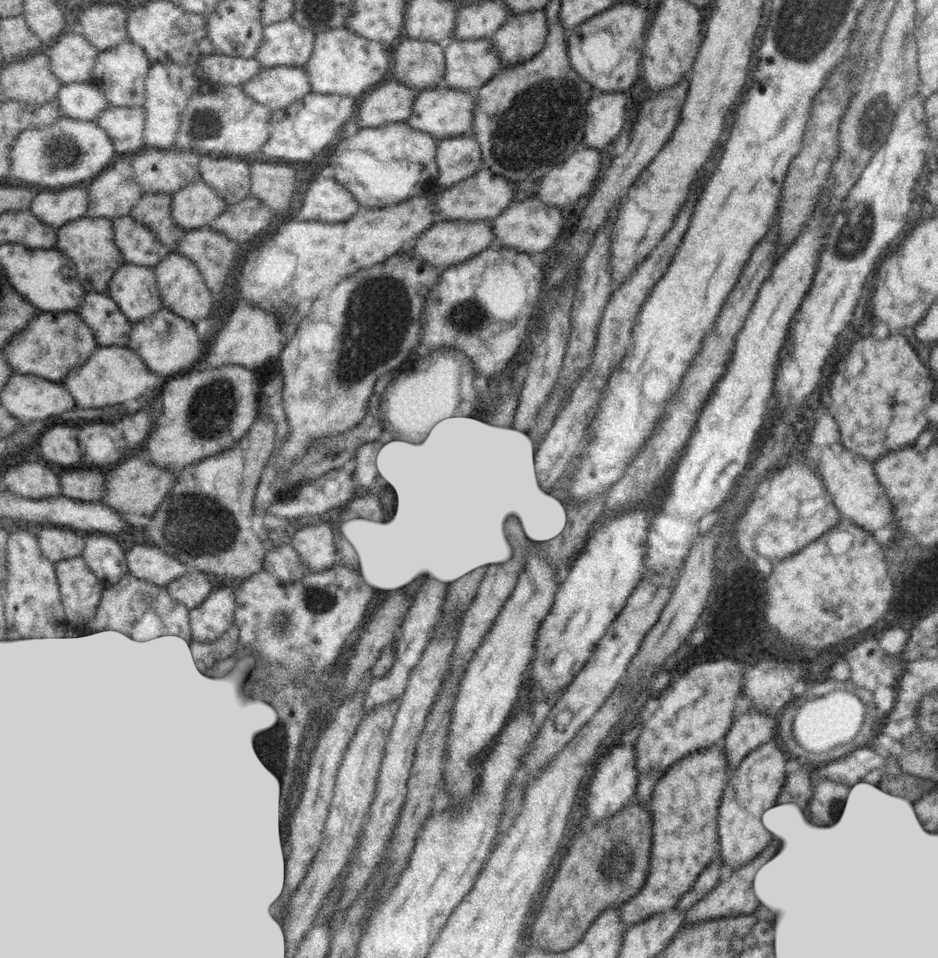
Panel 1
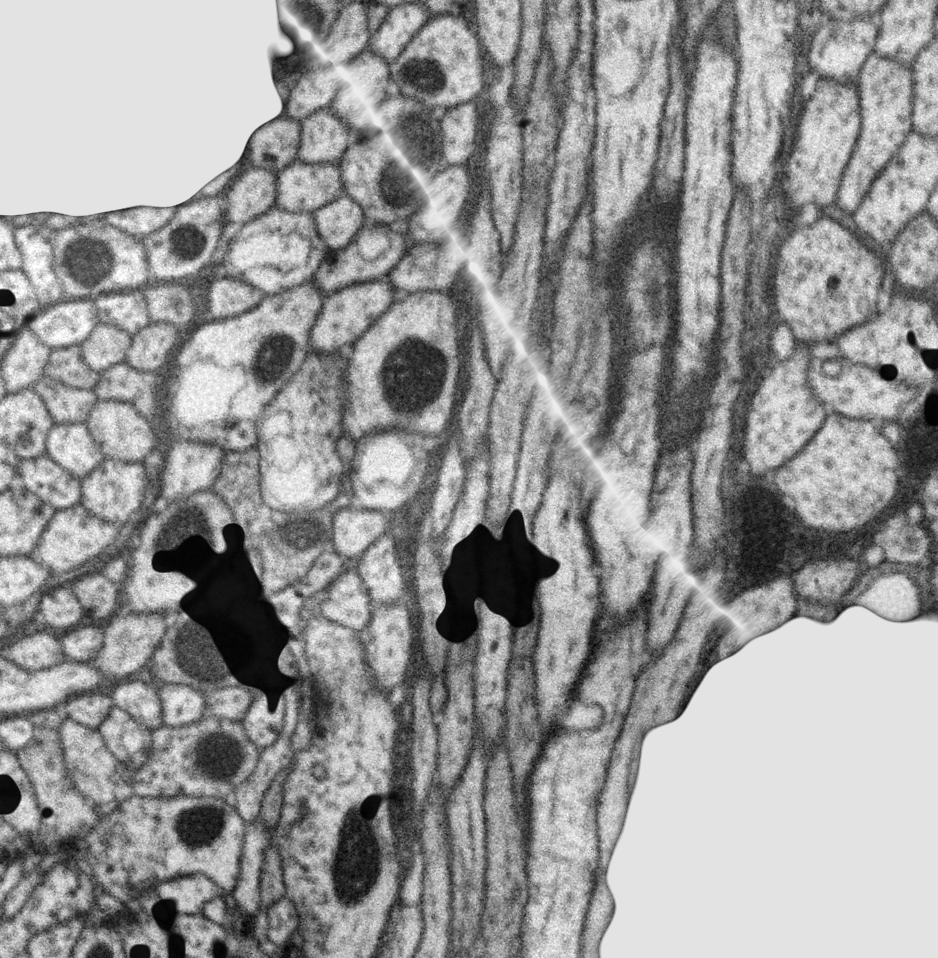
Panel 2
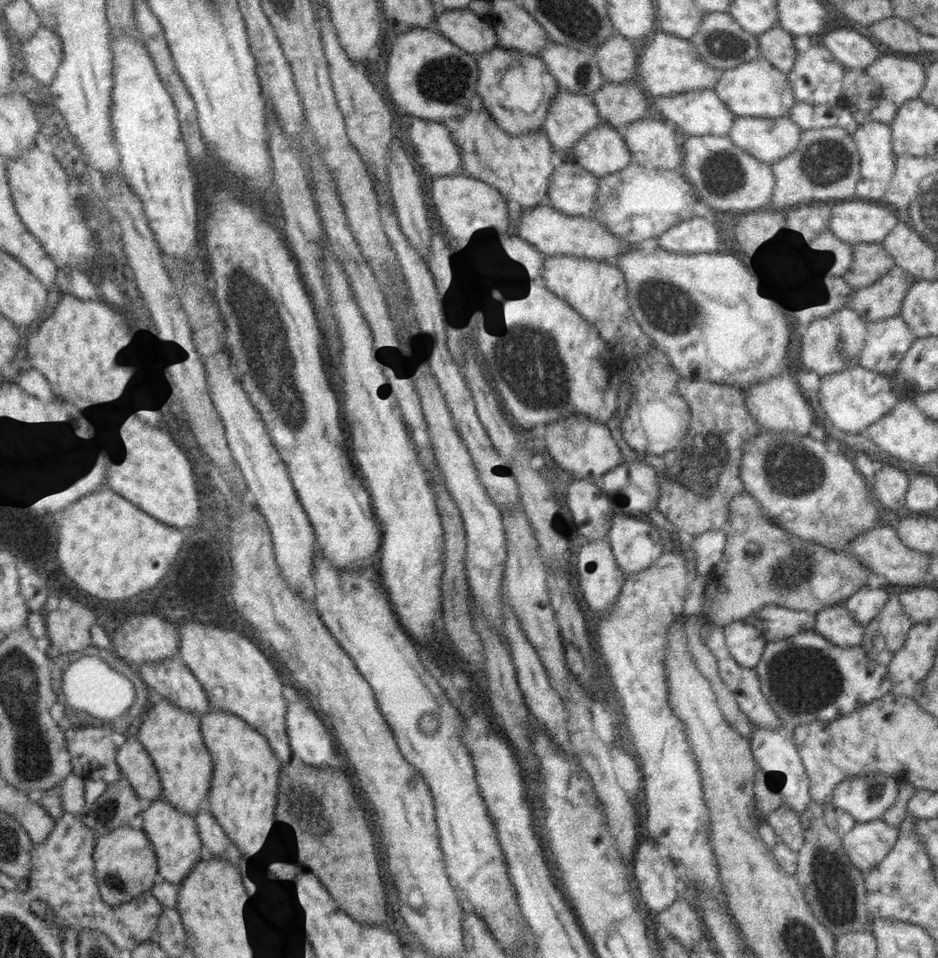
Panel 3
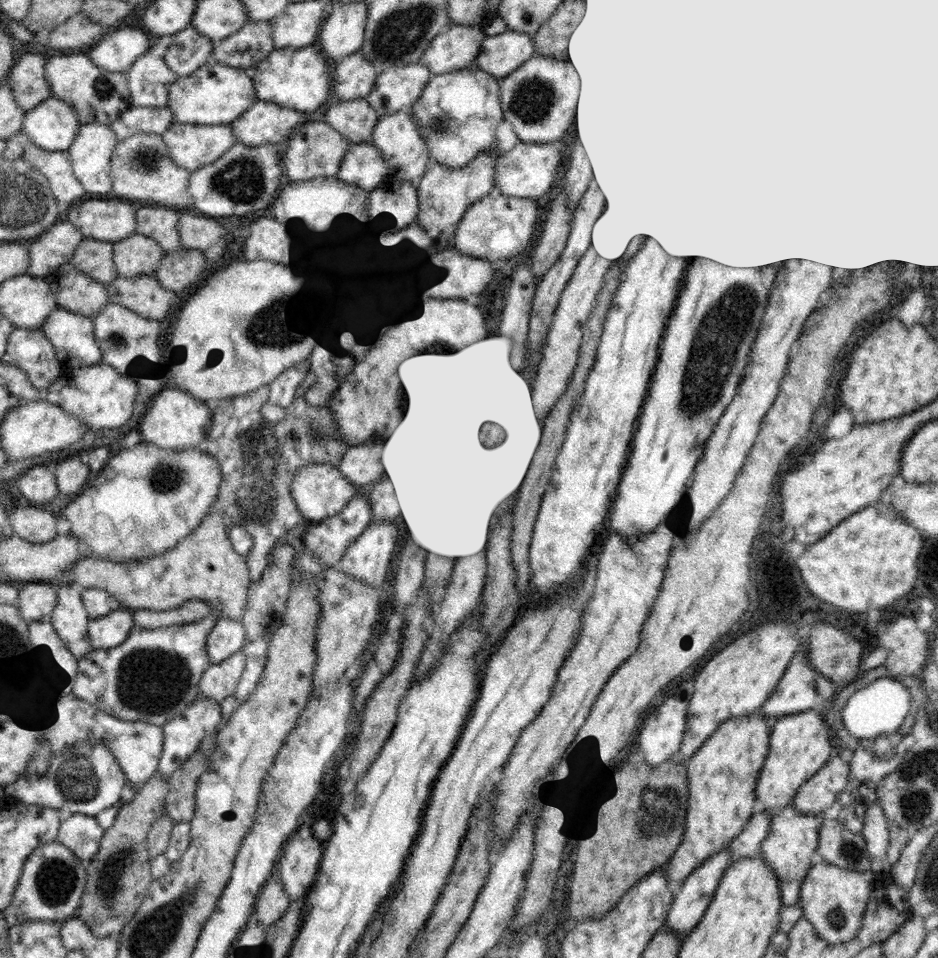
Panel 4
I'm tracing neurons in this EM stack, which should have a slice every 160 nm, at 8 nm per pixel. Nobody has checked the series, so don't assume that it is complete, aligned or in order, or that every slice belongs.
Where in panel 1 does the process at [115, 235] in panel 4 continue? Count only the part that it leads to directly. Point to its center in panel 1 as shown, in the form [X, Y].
[165, 171]

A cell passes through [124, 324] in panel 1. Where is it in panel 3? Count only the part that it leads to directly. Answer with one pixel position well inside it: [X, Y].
[922, 369]

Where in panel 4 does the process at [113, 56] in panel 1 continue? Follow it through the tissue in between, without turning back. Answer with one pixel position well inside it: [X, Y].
[51, 125]

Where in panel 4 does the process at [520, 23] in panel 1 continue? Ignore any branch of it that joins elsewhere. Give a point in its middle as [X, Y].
[458, 112]

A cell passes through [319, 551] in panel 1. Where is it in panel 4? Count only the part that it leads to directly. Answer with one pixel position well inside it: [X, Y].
[329, 540]

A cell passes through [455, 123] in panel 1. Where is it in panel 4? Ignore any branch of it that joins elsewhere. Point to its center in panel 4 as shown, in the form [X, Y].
[362, 166]

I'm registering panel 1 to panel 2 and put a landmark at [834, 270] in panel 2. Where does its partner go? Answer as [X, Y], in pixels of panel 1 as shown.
[906, 379]

